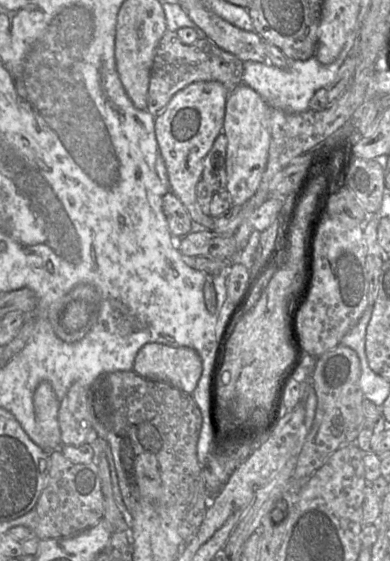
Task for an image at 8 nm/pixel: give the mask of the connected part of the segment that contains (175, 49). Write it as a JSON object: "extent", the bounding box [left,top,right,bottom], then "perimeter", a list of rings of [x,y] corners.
{"extent":[145,29,244,117],"perimeter":[[[167,29],[155,50],[145,110],[156,117],[178,91],[194,82],[218,81],[230,91],[234,90],[242,83],[243,73],[244,62],[209,38],[199,37],[195,43],[185,44],[176,31]]]}

